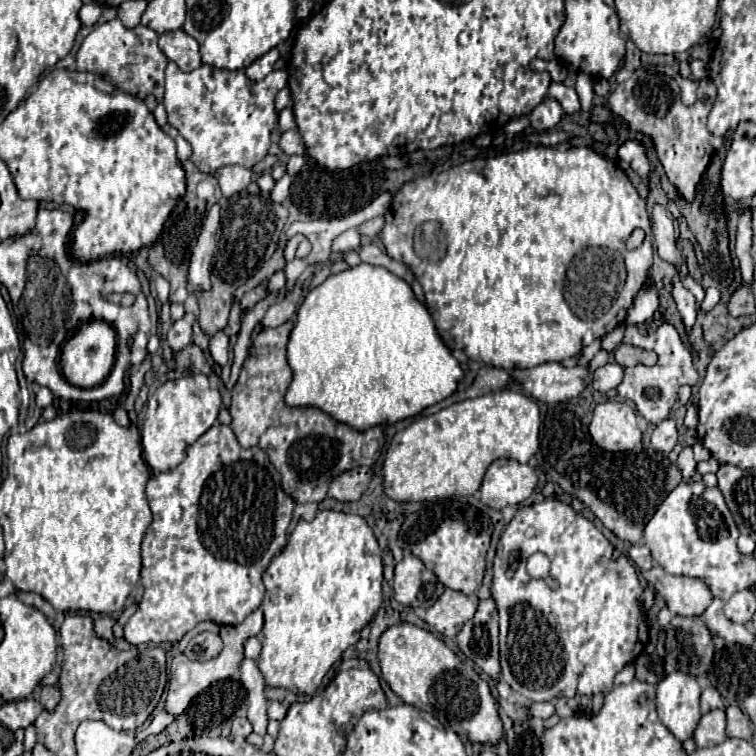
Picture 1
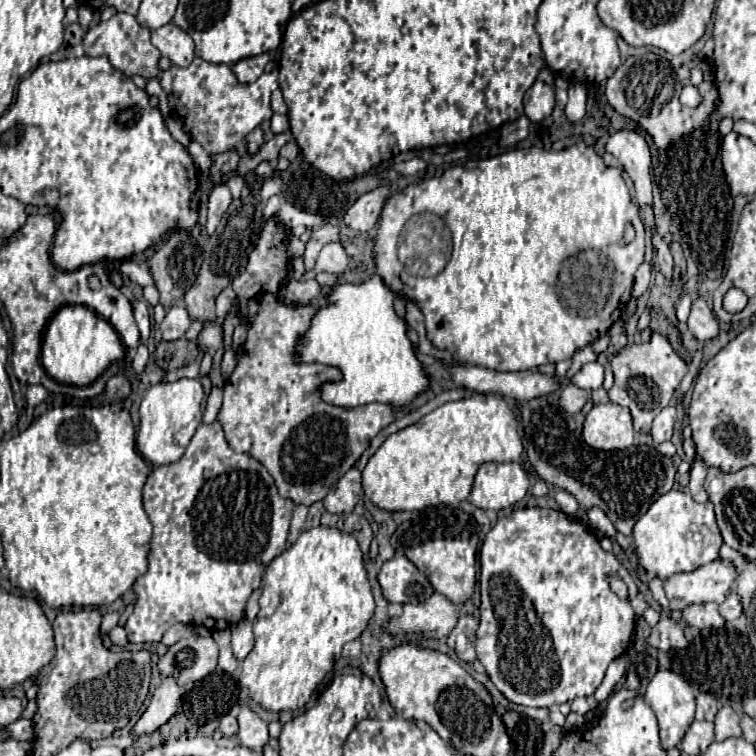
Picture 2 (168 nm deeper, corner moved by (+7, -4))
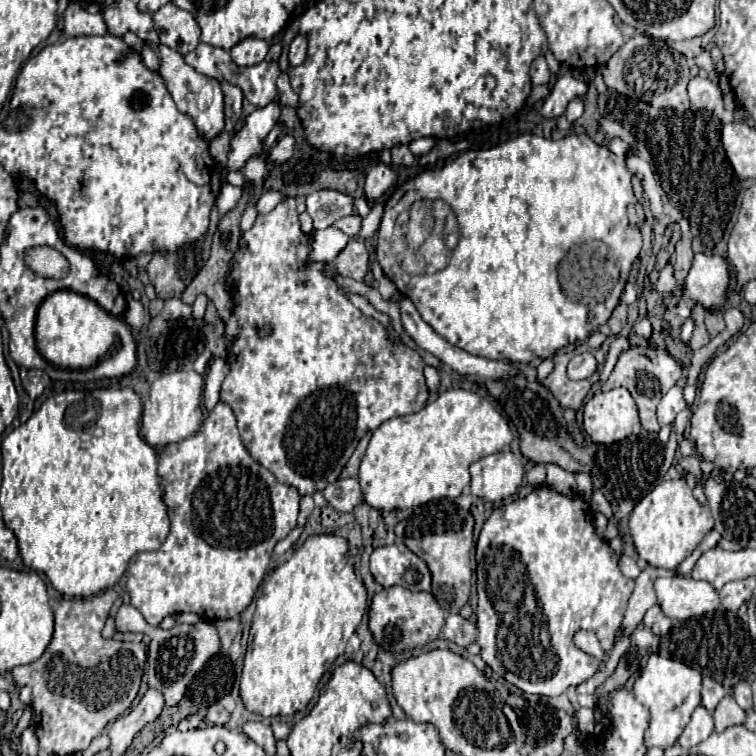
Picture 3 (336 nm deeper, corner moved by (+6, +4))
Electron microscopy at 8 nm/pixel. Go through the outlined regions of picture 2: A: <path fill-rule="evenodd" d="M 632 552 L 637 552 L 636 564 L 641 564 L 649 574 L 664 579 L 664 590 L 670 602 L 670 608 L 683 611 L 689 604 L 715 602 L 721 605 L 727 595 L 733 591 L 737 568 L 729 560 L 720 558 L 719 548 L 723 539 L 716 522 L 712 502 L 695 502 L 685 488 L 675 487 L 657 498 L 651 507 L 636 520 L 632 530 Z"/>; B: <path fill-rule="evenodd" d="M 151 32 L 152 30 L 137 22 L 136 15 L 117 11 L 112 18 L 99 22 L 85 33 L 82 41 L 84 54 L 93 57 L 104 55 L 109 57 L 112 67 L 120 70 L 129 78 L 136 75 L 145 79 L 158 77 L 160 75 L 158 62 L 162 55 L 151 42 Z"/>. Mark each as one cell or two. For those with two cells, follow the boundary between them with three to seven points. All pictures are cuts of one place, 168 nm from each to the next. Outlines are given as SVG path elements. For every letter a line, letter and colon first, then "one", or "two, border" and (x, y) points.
A: two, border (719, 557), (695, 569), (678, 572), (664, 579)
B: one

